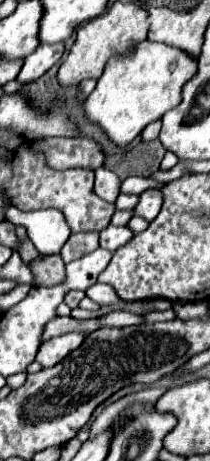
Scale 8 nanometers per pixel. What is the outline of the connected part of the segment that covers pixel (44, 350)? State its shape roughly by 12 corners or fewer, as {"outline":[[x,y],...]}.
{"outline":[[78,332],[50,338],[40,346],[36,362],[54,366],[82,344]]}

